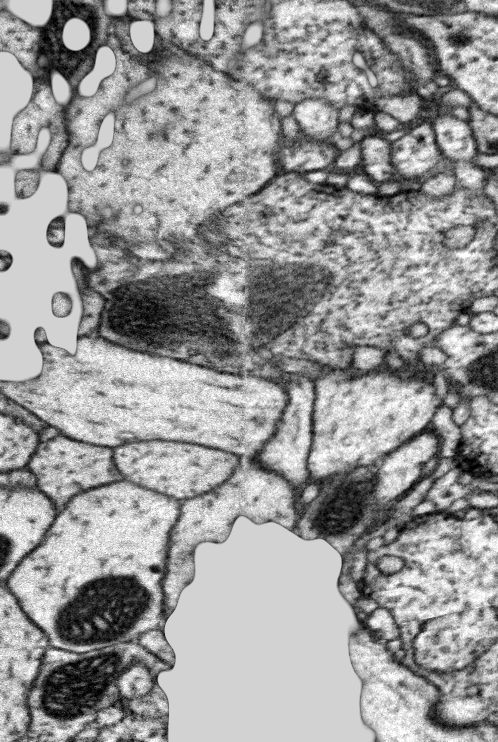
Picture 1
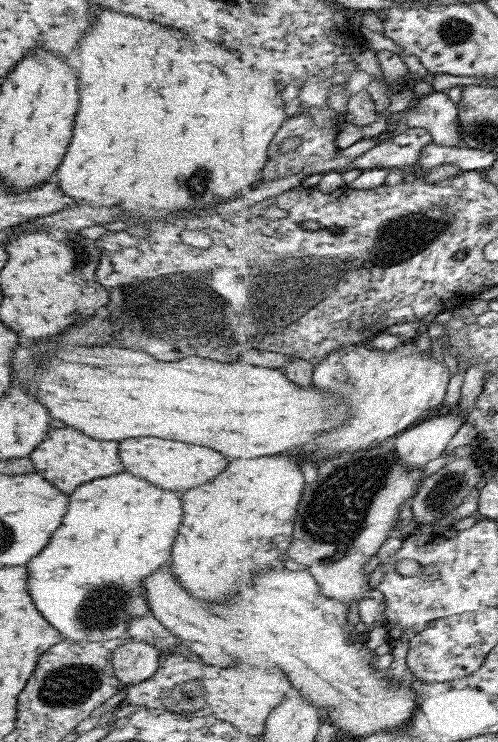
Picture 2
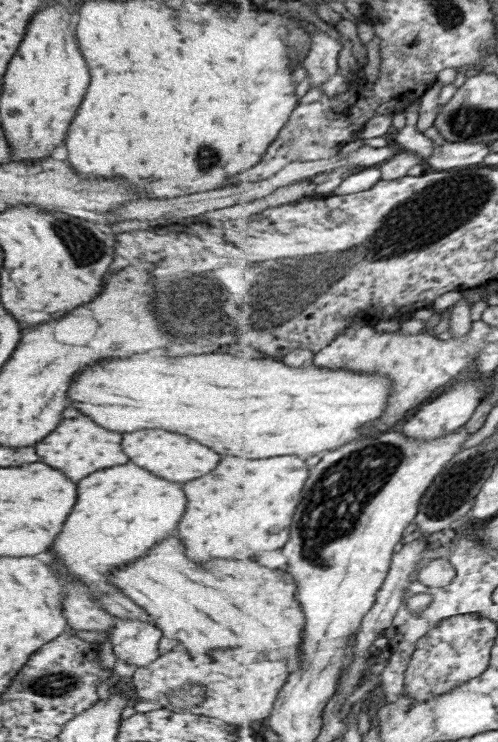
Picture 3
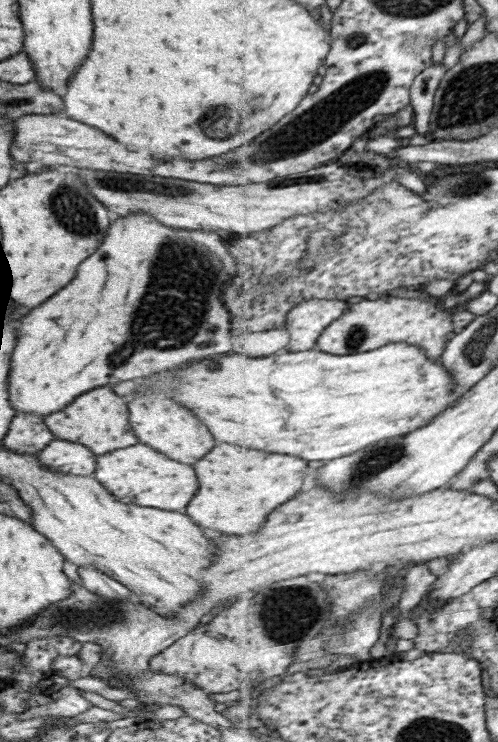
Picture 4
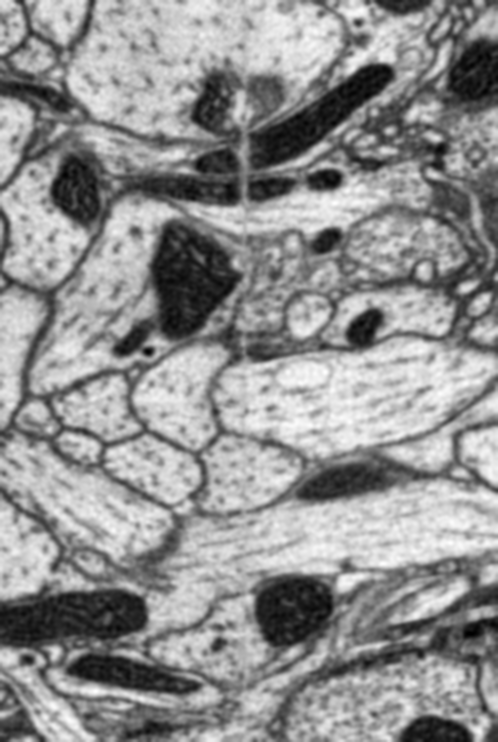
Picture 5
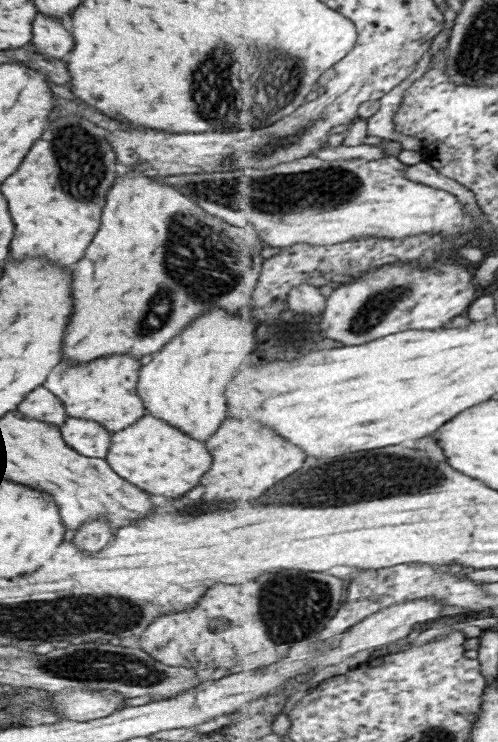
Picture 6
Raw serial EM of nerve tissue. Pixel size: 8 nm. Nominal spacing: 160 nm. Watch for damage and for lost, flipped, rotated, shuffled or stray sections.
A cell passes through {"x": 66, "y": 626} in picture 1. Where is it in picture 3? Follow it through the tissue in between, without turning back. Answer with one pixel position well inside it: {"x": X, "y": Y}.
{"x": 120, "y": 513}

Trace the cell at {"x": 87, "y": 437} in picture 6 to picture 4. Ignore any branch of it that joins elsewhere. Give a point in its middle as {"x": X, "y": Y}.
{"x": 71, "y": 459}

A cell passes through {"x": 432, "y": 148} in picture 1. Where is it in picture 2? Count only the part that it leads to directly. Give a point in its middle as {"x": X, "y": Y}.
{"x": 404, "y": 151}

